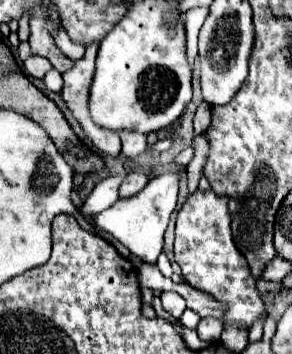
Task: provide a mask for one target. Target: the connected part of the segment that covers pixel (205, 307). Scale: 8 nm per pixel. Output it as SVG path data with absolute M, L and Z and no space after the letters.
M186 282L172 284L172 290L178 292L178 294L186 300L186 306L188 306L190 310L194 310L198 316L202 316L202 318L206 318L206 316L222 318L222 314L224 314L224 306L222 306L220 302L216 302L210 294L192 290Z

